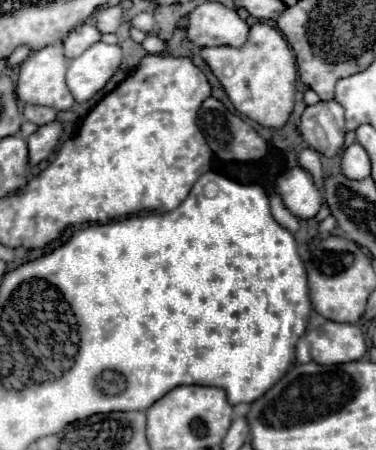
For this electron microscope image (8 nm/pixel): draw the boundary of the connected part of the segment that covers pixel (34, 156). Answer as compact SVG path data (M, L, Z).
M54 120L50 124L40 126L34 134L30 134L26 138L30 166L36 166L38 162L42 162L50 156L50 152L56 148L56 144L62 136L62 130L64 130L64 124L60 120Z

